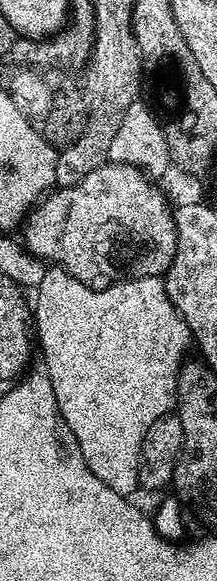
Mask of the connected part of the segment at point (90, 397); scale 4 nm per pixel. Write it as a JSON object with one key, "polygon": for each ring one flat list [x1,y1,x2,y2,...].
{"polygon":[[60,267,47,268,47,273,38,281,38,298,32,301,32,325,36,330,36,345,42,348,42,361,44,372,52,379,52,391,56,391,56,403,60,407,60,415,66,426,76,435,76,443,80,447,80,455,84,455,84,463,100,479,100,483,108,483,112,491,123,495,130,495,133,489,139,488,138,484,138,456,144,439,144,431,152,427,156,419,160,419,166,413,175,408,178,399,178,372,187,360,186,348,191,348,192,338,190,328,186,320,178,315,178,308,168,299,166,282,162,277,145,277,144,279,132,279,120,281,108,286,106,289,89,289,84,283,80,283,72,275,68,275]]}

